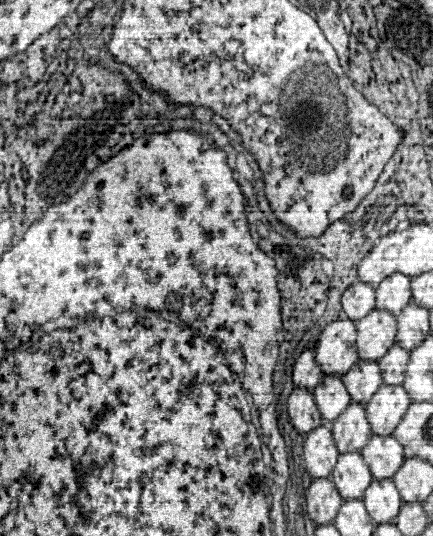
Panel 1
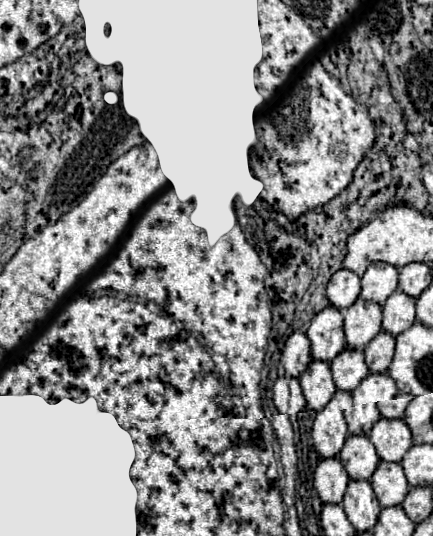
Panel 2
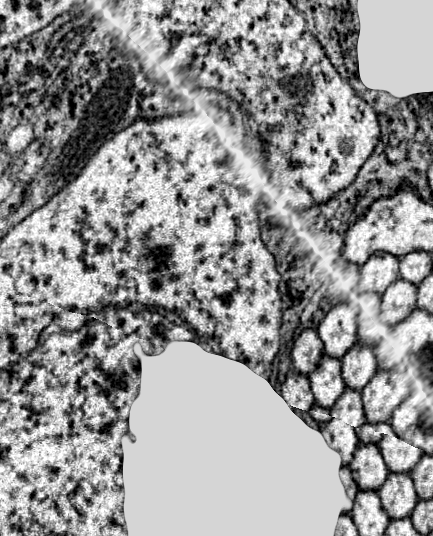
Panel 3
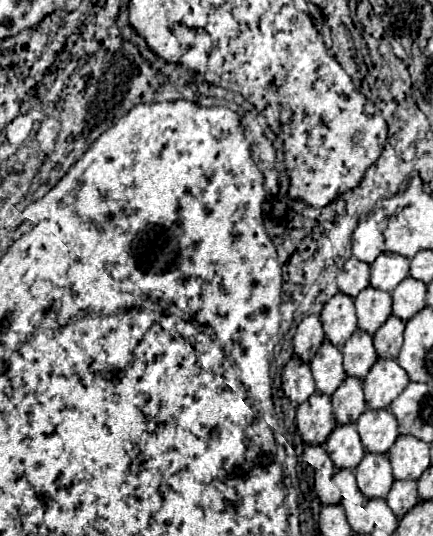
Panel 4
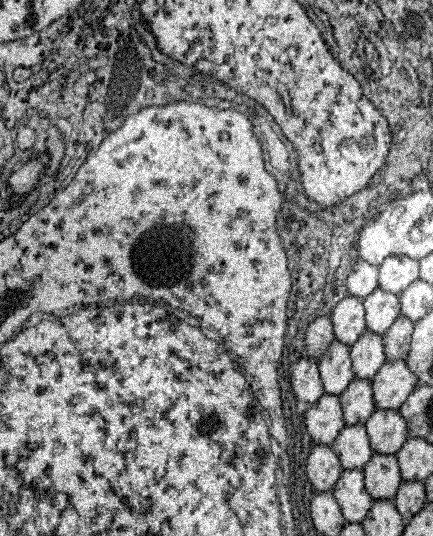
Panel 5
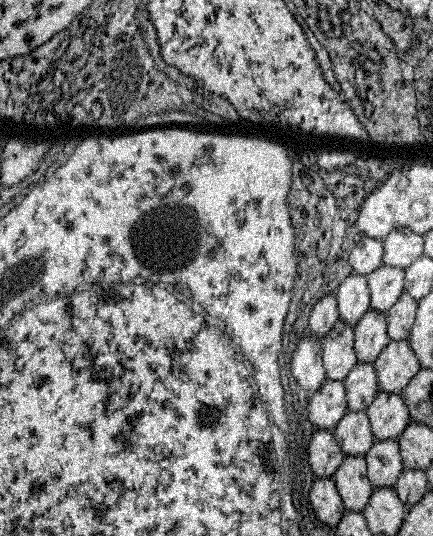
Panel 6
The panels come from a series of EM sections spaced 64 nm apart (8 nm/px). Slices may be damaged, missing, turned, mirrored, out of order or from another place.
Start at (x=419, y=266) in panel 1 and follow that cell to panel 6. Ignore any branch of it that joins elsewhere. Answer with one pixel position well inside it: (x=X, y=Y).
(x=422, y=197)

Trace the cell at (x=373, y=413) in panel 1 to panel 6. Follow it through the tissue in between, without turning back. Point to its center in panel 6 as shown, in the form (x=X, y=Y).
(x=395, y=366)

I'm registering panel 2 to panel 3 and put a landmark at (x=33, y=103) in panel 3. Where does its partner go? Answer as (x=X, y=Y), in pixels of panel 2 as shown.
(x=41, y=116)

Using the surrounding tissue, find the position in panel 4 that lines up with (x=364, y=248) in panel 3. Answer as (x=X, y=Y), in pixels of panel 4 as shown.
(x=372, y=251)

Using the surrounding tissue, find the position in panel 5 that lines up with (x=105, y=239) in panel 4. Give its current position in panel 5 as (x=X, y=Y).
(x=113, y=245)

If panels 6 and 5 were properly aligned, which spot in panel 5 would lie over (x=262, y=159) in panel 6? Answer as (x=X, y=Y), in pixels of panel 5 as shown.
(x=258, y=189)

